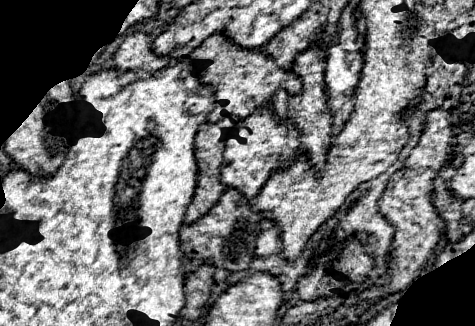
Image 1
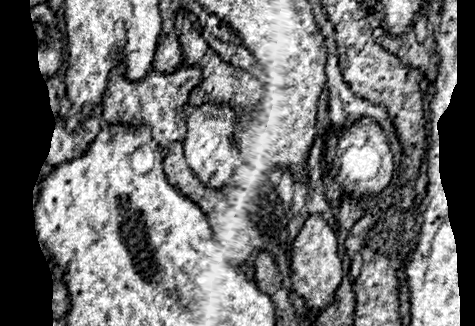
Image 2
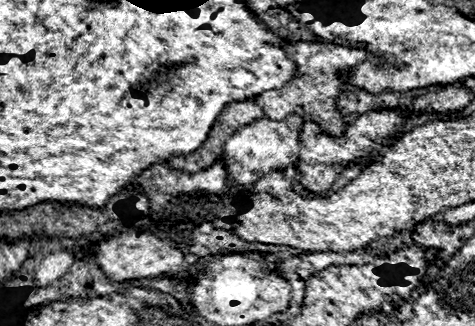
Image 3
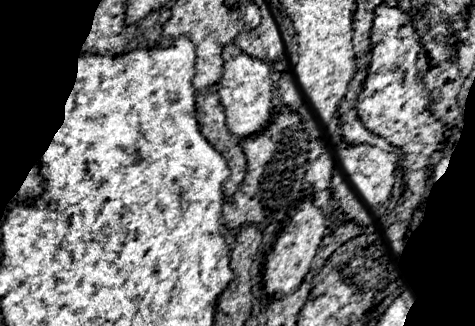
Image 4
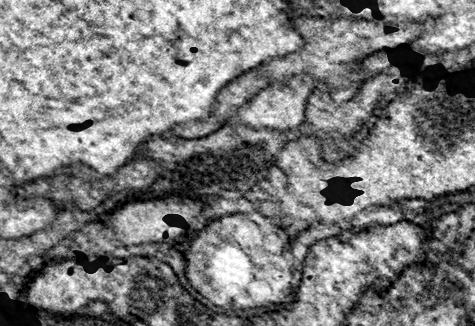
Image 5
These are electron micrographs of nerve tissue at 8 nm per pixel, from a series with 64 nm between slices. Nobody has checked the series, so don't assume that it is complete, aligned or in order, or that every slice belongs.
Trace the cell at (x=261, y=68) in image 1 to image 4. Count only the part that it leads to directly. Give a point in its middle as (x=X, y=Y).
(x=200, y=13)

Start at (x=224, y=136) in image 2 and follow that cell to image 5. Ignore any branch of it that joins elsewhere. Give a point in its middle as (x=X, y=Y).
(x=280, y=107)

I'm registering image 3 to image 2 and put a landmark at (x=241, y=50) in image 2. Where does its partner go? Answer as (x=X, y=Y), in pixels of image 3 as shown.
(x=349, y=176)

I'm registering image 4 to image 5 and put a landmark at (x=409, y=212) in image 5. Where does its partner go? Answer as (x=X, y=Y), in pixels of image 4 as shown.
(x=366, y=3)

